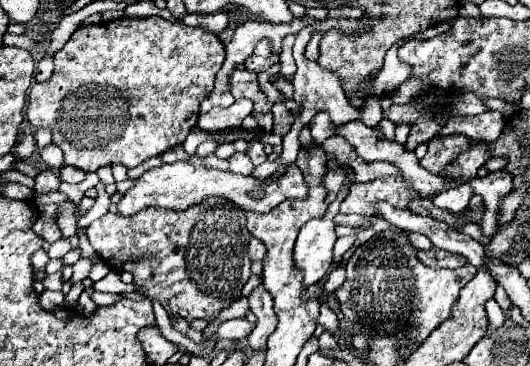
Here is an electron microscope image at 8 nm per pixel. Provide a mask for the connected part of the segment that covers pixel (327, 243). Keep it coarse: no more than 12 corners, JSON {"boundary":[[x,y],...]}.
{"boundary":[[349,189],[338,192],[322,218],[298,232],[294,262],[306,286],[332,266],[334,216]]}

